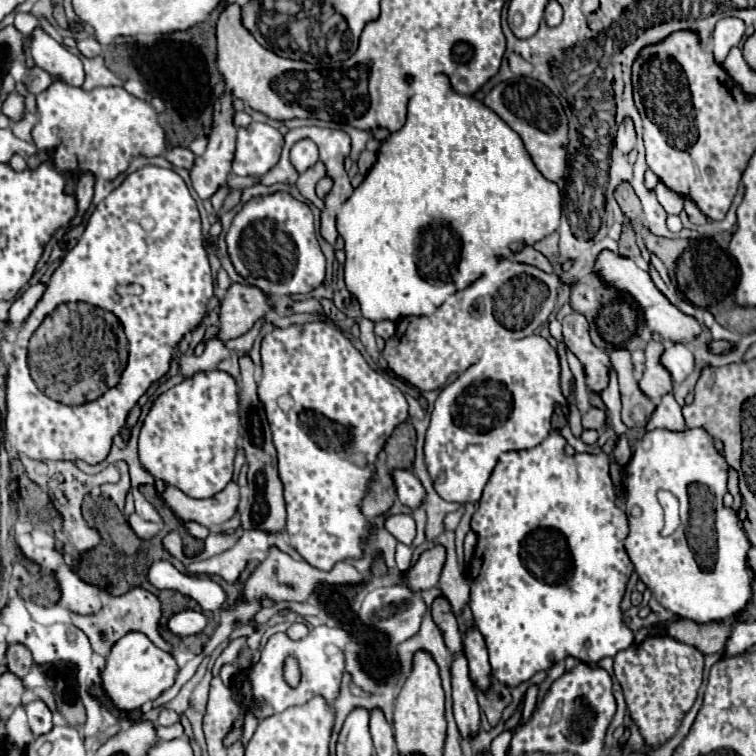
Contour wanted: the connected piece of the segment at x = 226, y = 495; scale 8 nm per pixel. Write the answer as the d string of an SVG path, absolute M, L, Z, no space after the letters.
M229 482L229 486L225 486L225 490L221 490L221 494L215 494L205 500L195 500L195 498L189 498L187 494L183 494L179 488L167 486L161 496L163 496L165 504L171 510L175 510L175 516L179 516L183 522L193 520L193 522L199 522L209 528L215 524L223 524L235 516L239 498L241 498L241 490L239 490L237 482Z

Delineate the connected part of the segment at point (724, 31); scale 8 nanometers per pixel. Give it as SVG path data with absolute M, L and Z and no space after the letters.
M729 16L717 22L713 32L713 54L719 64L725 60L729 50L741 42L743 34L745 34L745 22L735 16Z

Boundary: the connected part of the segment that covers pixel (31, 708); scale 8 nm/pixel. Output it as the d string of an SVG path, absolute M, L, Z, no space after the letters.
M35 700L29 702L25 706L27 716L29 716L29 728L33 732L33 736L41 736L47 734L53 728L53 720L51 720L51 710L45 706L45 702Z

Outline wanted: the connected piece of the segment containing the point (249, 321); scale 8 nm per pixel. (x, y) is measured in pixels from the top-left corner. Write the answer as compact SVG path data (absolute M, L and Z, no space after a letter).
M231 284L221 302L221 340L237 338L253 328L259 318L265 318L273 310L267 294L255 286Z

